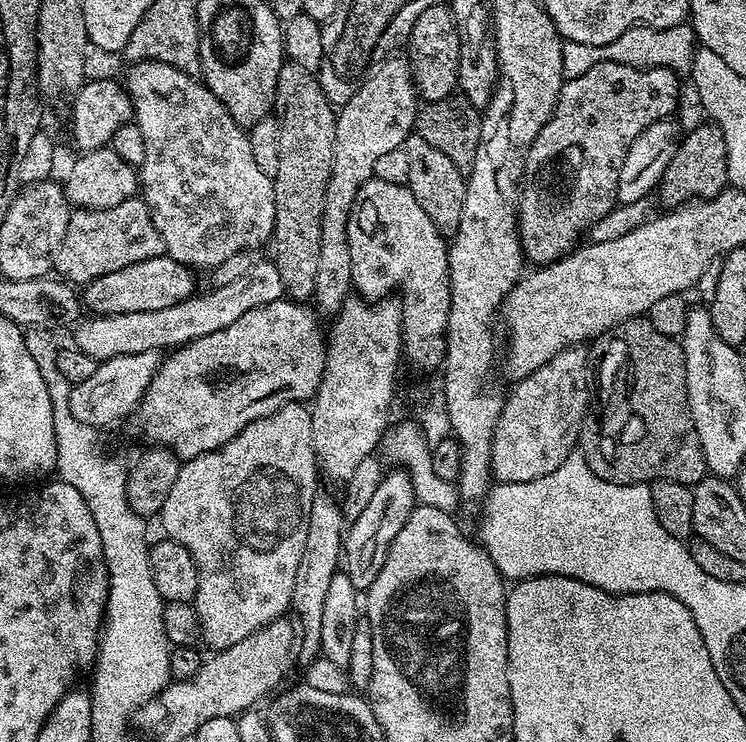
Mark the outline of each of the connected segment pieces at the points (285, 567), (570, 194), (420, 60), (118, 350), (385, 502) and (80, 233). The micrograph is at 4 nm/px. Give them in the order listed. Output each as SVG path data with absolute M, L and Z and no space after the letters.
M300 402L287 404L266 418L250 422L233 440L226 442L223 448L216 448L213 452L195 456L192 460L185 460L181 463L178 478L174 478L174 487L170 489L170 498L166 498L166 506L160 512L159 519L164 520L164 528L168 531L165 533L182 546L186 546L196 563L200 577L198 578L194 607L200 623L200 635L203 643L209 644L209 649L219 650L234 646L234 642L242 642L242 638L246 638L246 634L254 634L254 630L270 623L271 620L281 619L289 611L294 594L294 578L298 574L298 558L302 558L302 546L306 546L306 530L310 522L310 502L314 502L318 491L316 476L318 477L318 467L311 438L311 414L309 409Z
M603 61L601 64L592 66L590 70L588 70L586 74L582 74L581 77L565 79L563 83L561 83L560 93L556 99L556 105L552 107L552 117L544 123L542 130L540 133L538 133L538 135L536 135L534 142L532 145L530 145L530 147L528 147L528 156L524 159L524 178L520 182L520 205L516 207L516 228L520 231L520 249L524 251L525 261L527 261L529 265L543 266L546 264L552 264L556 260L559 260L560 257L567 256L569 252L573 251L573 249L577 247L578 241L576 241L576 239L578 239L579 236L583 237L585 233L587 233L588 229L593 228L593 226L595 226L595 224L598 223L598 221L600 221L602 218L606 218L608 211L614 207L617 207L618 201L616 198L616 191L618 190L618 174L622 170L622 162L626 162L626 154L630 150L630 146L634 142L634 138L638 138L638 134L642 134L642 130L646 126L650 126L656 120L669 119L669 117L673 115L671 112L675 110L676 99L678 99L680 96L680 84L676 80L679 80L677 73L668 71L667 68L635 68L634 66L619 64L616 61Z
M444 2L426 6L426 10L418 14L411 32L408 33L407 43L409 50L412 51L410 63L417 93L425 101L441 100L453 95L458 88L456 79L460 65L460 35L456 29L456 19L452 17L451 7Z
M272 258L261 259L245 275L240 275L239 279L227 286L211 287L207 291L202 296L193 294L162 310L142 310L134 314L109 316L89 315L89 320L84 320L77 326L71 343L82 350L82 354L90 354L90 358L97 362L126 354L156 352L160 348L172 350L206 334L214 334L214 330L224 330L231 323L238 322L242 314L250 314L250 310L258 310L258 306L266 306L285 295L282 279Z
M397 469L383 475L369 505L358 518L351 521L345 533L342 545L344 572L350 578L351 585L358 592L366 592L372 588L378 574L381 573L382 566L385 565L389 546L393 544L394 538L398 536L398 531L402 530L406 518L416 506L412 479L408 476L407 471Z
M133 198L108 209L81 208L73 211L56 247L54 272L73 286L87 286L114 270L162 255L165 255L164 243L148 212L148 205L143 199Z

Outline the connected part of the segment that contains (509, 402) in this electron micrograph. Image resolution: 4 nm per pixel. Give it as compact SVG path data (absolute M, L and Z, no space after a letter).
M583 347L567 348L546 366L538 366L525 380L515 381L513 390L504 400L490 450L490 476L502 484L525 484L542 478L558 466L577 447L580 424L584 421L590 400L588 356Z

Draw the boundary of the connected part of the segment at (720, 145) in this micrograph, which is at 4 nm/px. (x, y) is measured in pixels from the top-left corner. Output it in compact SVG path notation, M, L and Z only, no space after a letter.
M703 122L688 137L679 141L674 158L666 166L658 185L658 196L665 209L676 210L697 200L709 200L729 187L726 138L718 125Z

